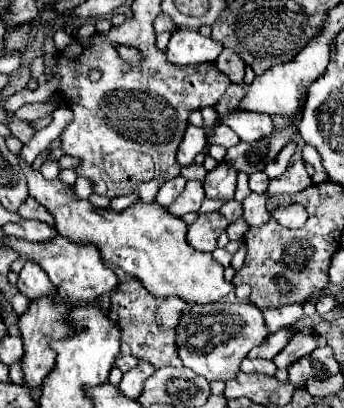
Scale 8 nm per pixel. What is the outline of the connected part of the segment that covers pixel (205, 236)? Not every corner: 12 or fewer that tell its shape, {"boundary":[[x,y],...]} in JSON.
{"boundary":[[218,211],[198,215],[186,241],[198,251],[216,249],[228,219]]}

